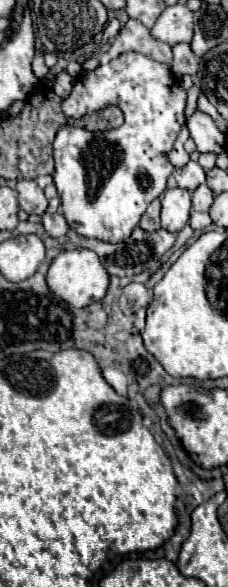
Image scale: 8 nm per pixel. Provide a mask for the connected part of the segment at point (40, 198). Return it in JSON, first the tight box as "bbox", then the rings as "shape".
{"bbox":[17,181,47,215],"shape":[[[17,181],[17,193],[19,193],[19,205],[21,209],[25,209],[27,213],[37,213],[43,215],[47,209],[47,197],[43,193],[43,189],[39,189],[35,185],[35,181]]]}

